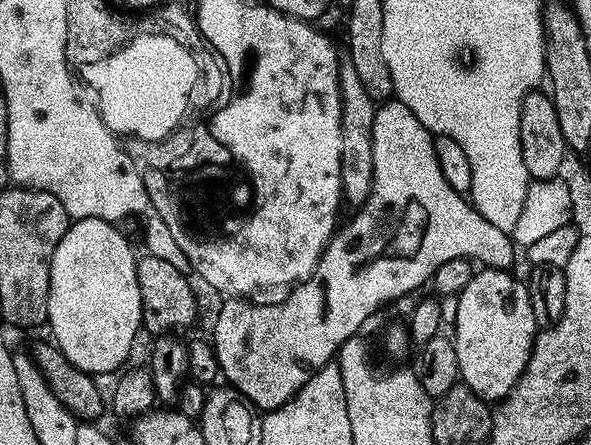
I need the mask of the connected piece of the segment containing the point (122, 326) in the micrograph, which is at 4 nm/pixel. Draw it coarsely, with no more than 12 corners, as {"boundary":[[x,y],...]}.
{"boundary":[[69,225],[52,261],[55,345],[87,374],[127,363],[144,320],[119,225]]}

